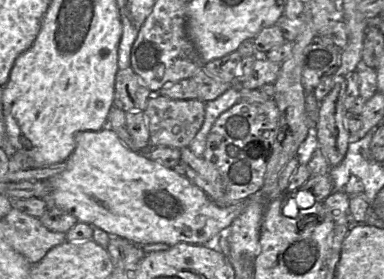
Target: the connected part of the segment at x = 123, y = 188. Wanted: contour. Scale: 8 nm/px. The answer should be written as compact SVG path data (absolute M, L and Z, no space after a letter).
M108 124L99 131L78 132L75 140L76 147L66 161L65 170L49 178L51 192L45 200L71 213L79 222L99 227L109 235L119 235L139 246L165 243L171 247L181 242L204 245L230 226L245 207L246 200L226 207L217 205L186 176L150 160L144 152L128 149Z

